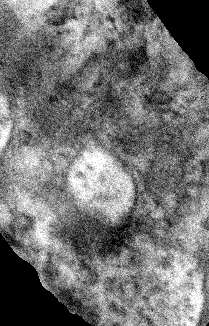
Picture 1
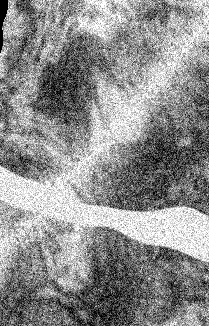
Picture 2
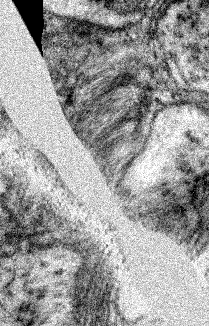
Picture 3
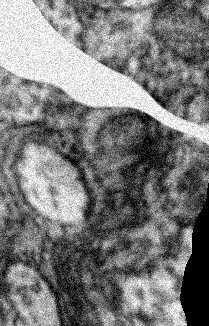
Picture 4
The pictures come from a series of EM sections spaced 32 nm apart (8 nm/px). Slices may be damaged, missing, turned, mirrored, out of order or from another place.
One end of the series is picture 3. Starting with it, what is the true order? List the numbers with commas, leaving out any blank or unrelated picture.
3, 1, 4, 2

